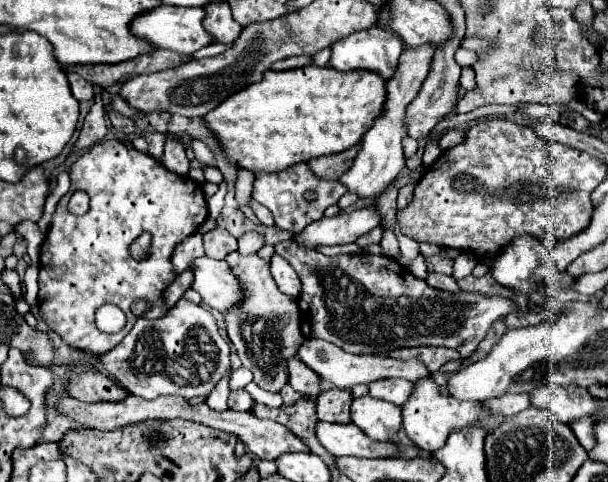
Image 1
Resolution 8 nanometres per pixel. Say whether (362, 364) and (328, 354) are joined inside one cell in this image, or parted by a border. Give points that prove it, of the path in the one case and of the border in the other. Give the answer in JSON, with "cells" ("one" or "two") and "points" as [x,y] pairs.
{"cells":"one","points":[[345,362]]}

